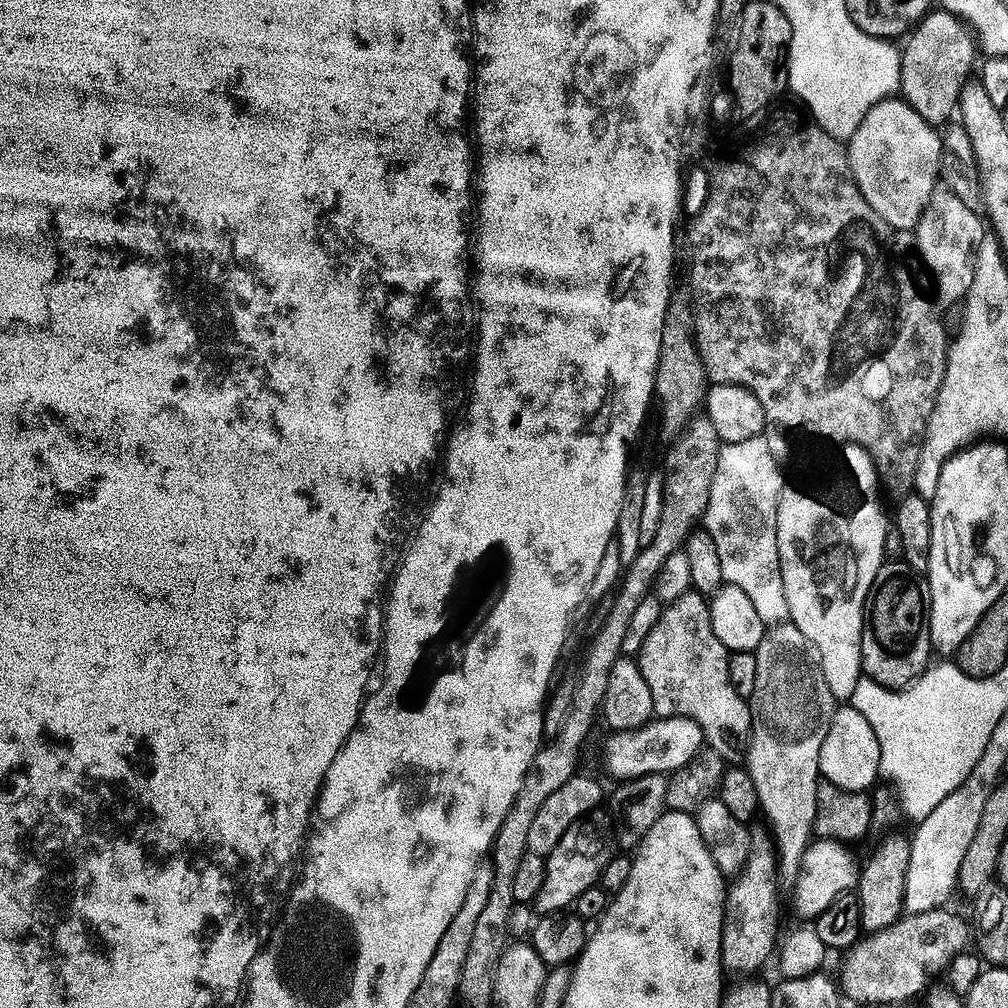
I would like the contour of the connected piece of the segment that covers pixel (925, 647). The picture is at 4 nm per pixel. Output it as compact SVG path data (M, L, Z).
M886 562L868 596L862 638L863 675L883 688L909 688L934 660L930 638L930 589L927 579L909 564Z

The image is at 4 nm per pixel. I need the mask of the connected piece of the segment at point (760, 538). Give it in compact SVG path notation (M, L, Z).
M763 436L750 442L723 445L708 511L702 519L703 527L718 546L725 585L742 590L767 626L781 625L789 619L778 554L778 502L786 487L780 468L781 461L770 454Z

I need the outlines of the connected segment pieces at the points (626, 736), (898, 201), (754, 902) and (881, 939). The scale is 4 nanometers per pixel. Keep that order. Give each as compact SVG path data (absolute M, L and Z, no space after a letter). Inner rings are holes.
M654 718L646 726L634 732L612 732L608 740L608 757L604 768L616 779L625 782L644 775L662 775L667 777L682 770L699 752L705 751L706 741L703 730L690 718Z
M893 98L869 110L847 150L854 178L877 216L886 218L898 230L912 232L942 180L941 133L903 99Z
M753 835L752 853L742 874L731 885L724 906L722 962L729 977L748 978L768 959L775 957L782 940L780 934L780 862L775 843L767 835Z
M948 908L905 915L896 925L861 939L845 955L844 972L838 982L843 995L862 1006L888 1006L902 1004L921 996L929 989L930 980L940 972L945 973L957 956L965 953L971 946L971 925Z

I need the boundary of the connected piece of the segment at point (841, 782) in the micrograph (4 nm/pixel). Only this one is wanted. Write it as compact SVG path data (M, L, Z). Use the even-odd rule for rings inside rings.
M851 706L837 707L830 734L823 743L819 758L821 777L836 788L847 792L871 791L881 777L881 747L878 746L878 734L874 734L874 726L858 714L858 710Z

